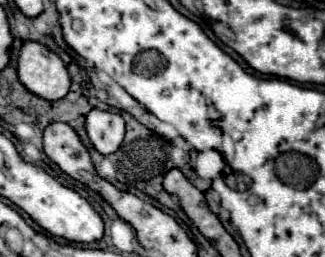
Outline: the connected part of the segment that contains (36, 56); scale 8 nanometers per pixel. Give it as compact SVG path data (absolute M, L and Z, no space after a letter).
M26 41L18 59L18 77L34 95L58 101L70 89L70 73L64 61L46 45Z

